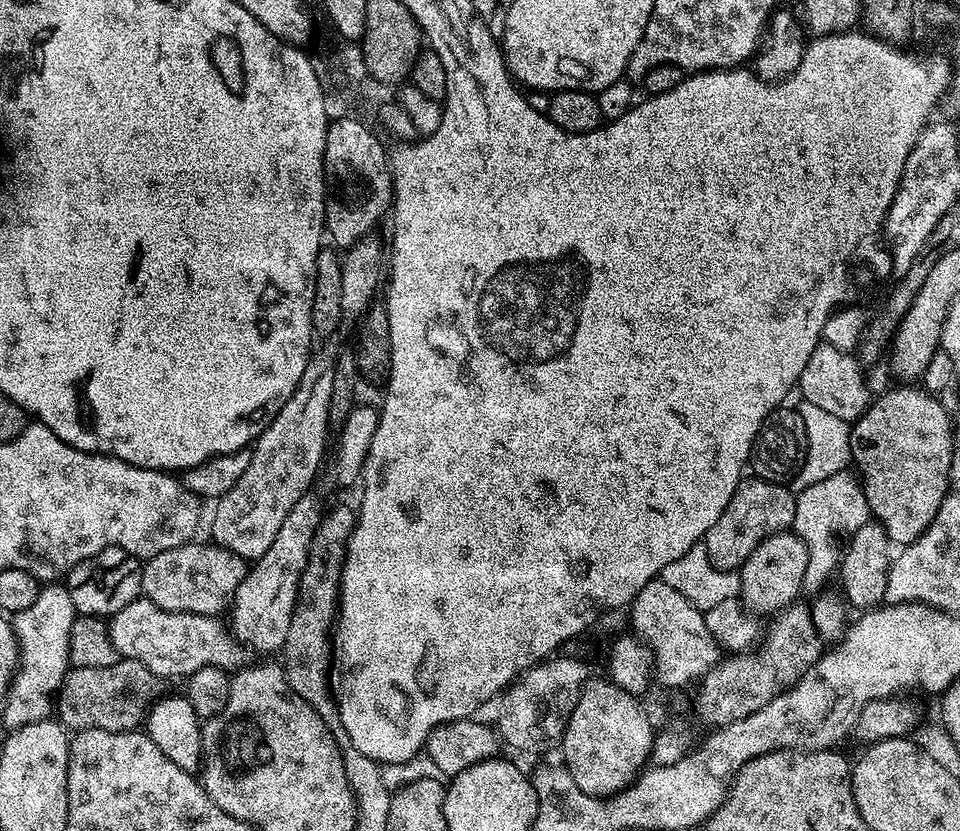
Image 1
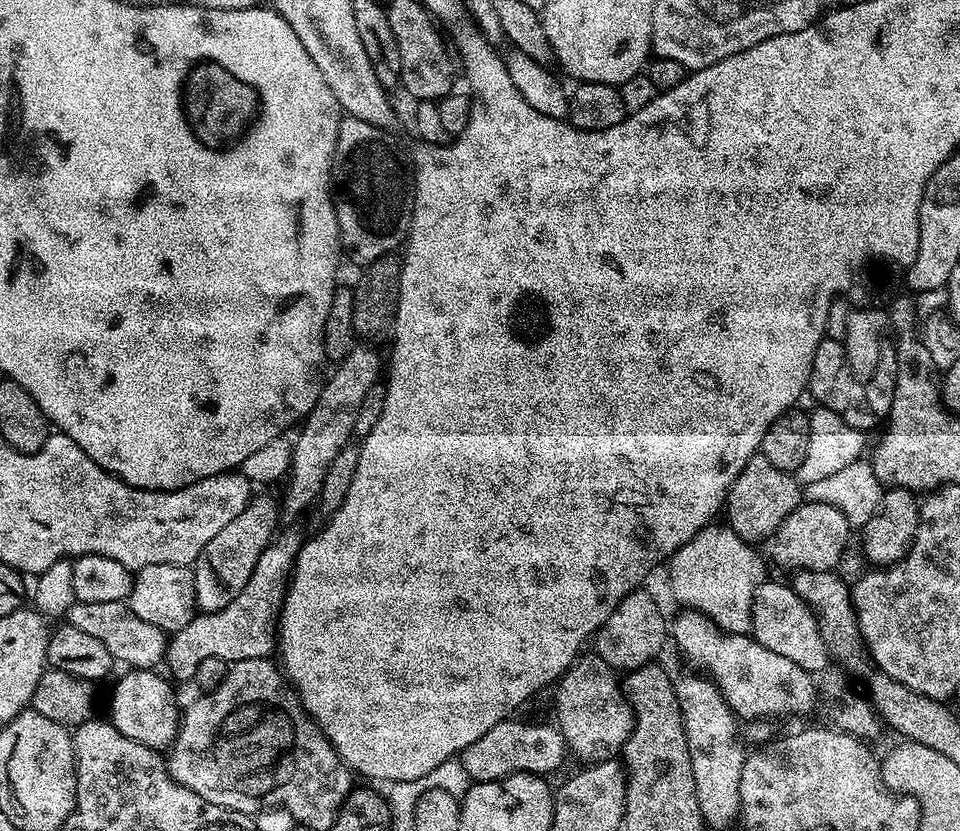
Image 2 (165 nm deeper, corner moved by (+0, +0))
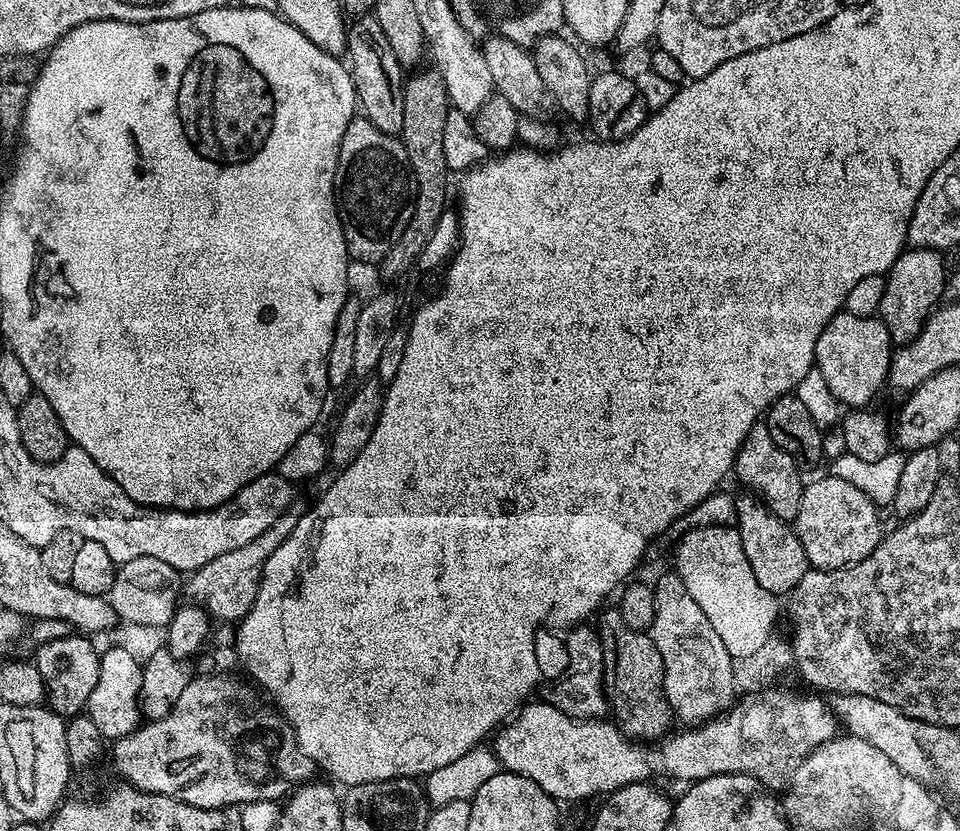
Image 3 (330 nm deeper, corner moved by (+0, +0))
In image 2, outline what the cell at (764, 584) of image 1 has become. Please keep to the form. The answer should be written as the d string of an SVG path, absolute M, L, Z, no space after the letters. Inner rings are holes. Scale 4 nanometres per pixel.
M818 501L801 502L790 514L790 518L778 526L776 535L771 537L772 556L782 567L791 570L805 568L811 572L831 572L844 556L848 532L850 525L840 508Z

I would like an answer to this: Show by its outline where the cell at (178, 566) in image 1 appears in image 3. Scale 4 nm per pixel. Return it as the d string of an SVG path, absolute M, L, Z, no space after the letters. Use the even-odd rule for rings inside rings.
M134 558L116 569L114 586L107 592L117 617L128 624L141 624L144 628L163 629L174 618L182 596L182 576L174 566L158 562L158 558Z

